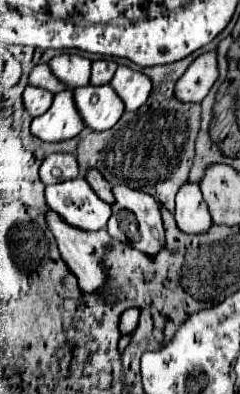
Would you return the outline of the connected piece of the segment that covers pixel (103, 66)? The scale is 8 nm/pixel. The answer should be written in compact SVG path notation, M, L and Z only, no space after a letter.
M96 60L92 62L92 78L90 78L90 84L108 84L110 78L114 76L114 70L116 70L116 62L114 60Z

